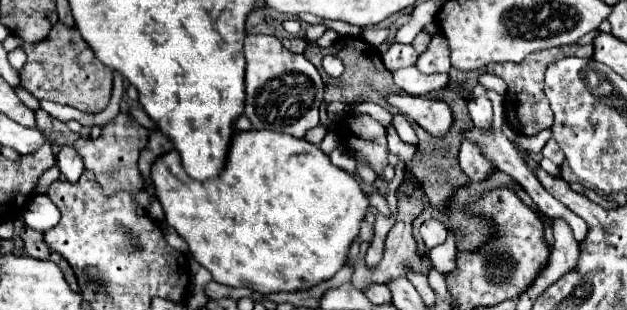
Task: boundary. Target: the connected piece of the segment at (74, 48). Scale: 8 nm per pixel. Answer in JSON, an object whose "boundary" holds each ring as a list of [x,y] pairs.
{"boundary":[[[57,22],[51,34],[37,44],[23,44],[27,54],[27,64],[19,72],[21,86],[29,90],[39,100],[51,100],[57,104],[73,106],[83,112],[103,112],[111,98],[113,88],[113,70],[101,64],[89,44],[81,38],[77,30],[71,30]]]}

